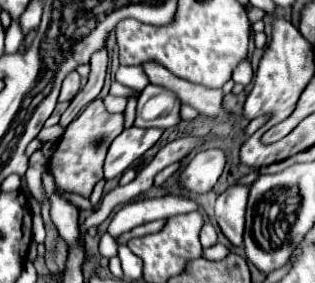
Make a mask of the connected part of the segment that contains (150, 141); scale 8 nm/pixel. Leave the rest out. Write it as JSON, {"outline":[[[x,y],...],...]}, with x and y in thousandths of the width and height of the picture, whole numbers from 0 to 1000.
{"outline":[[[390,456],[352,505],[333,562],[333,633],[378,625],[422,569],[435,569],[467,527],[479,527],[511,484],[511,456]]]}

